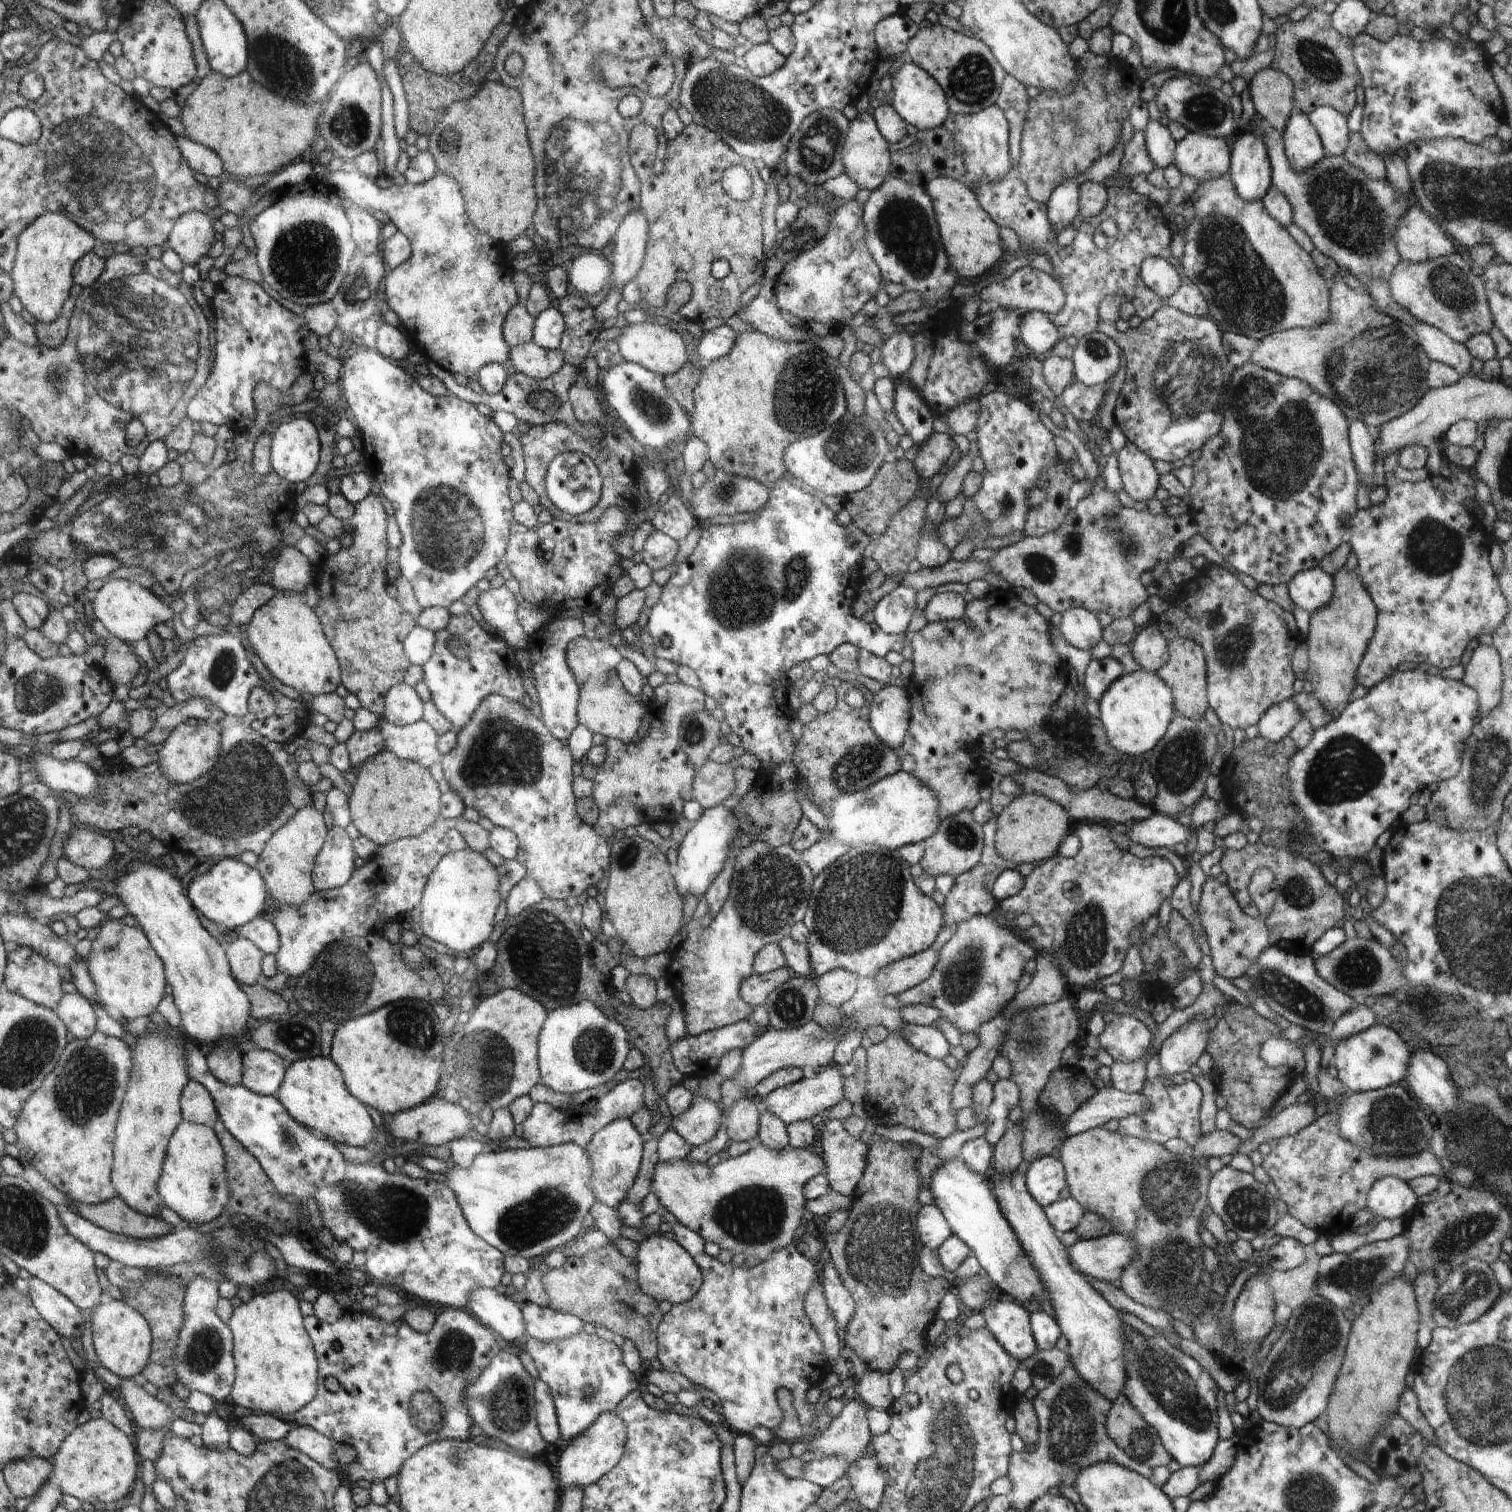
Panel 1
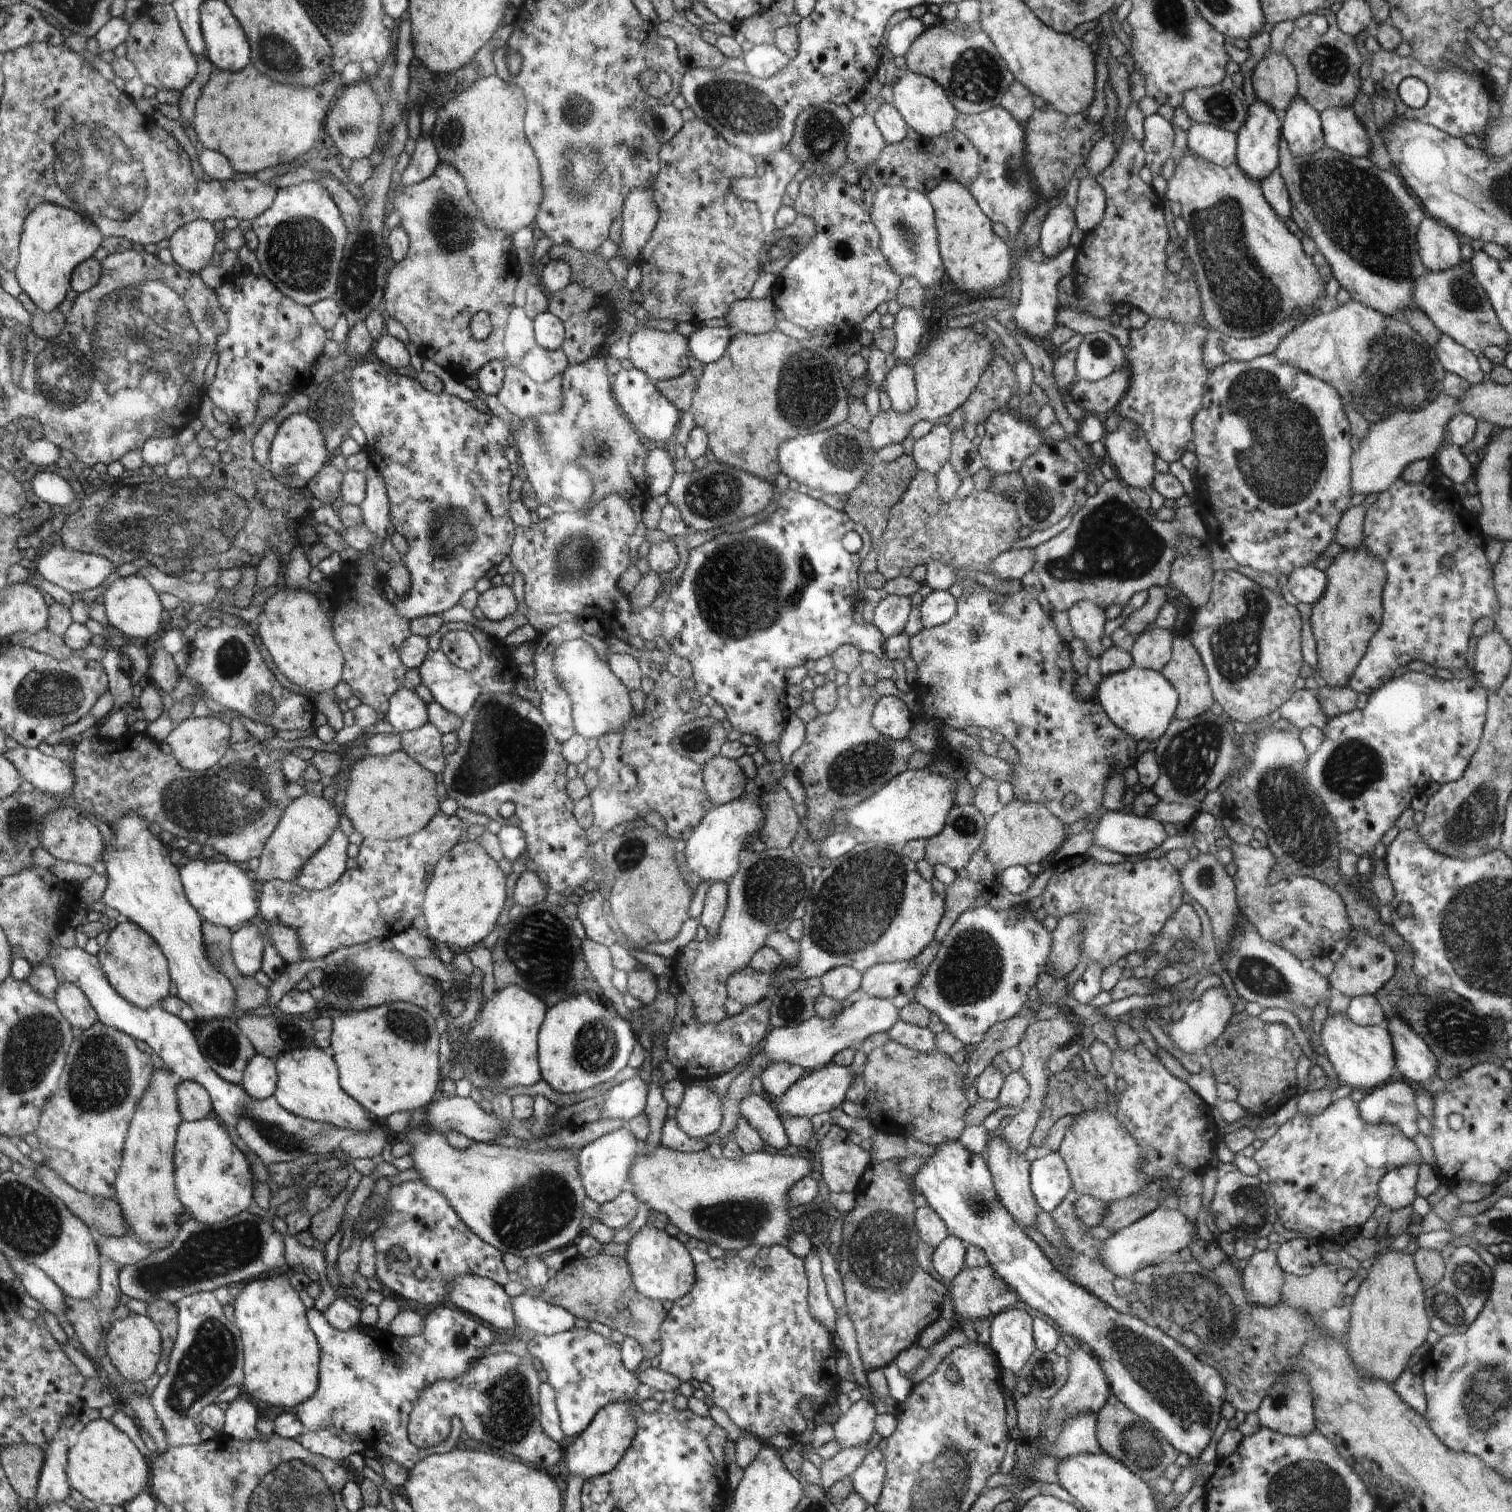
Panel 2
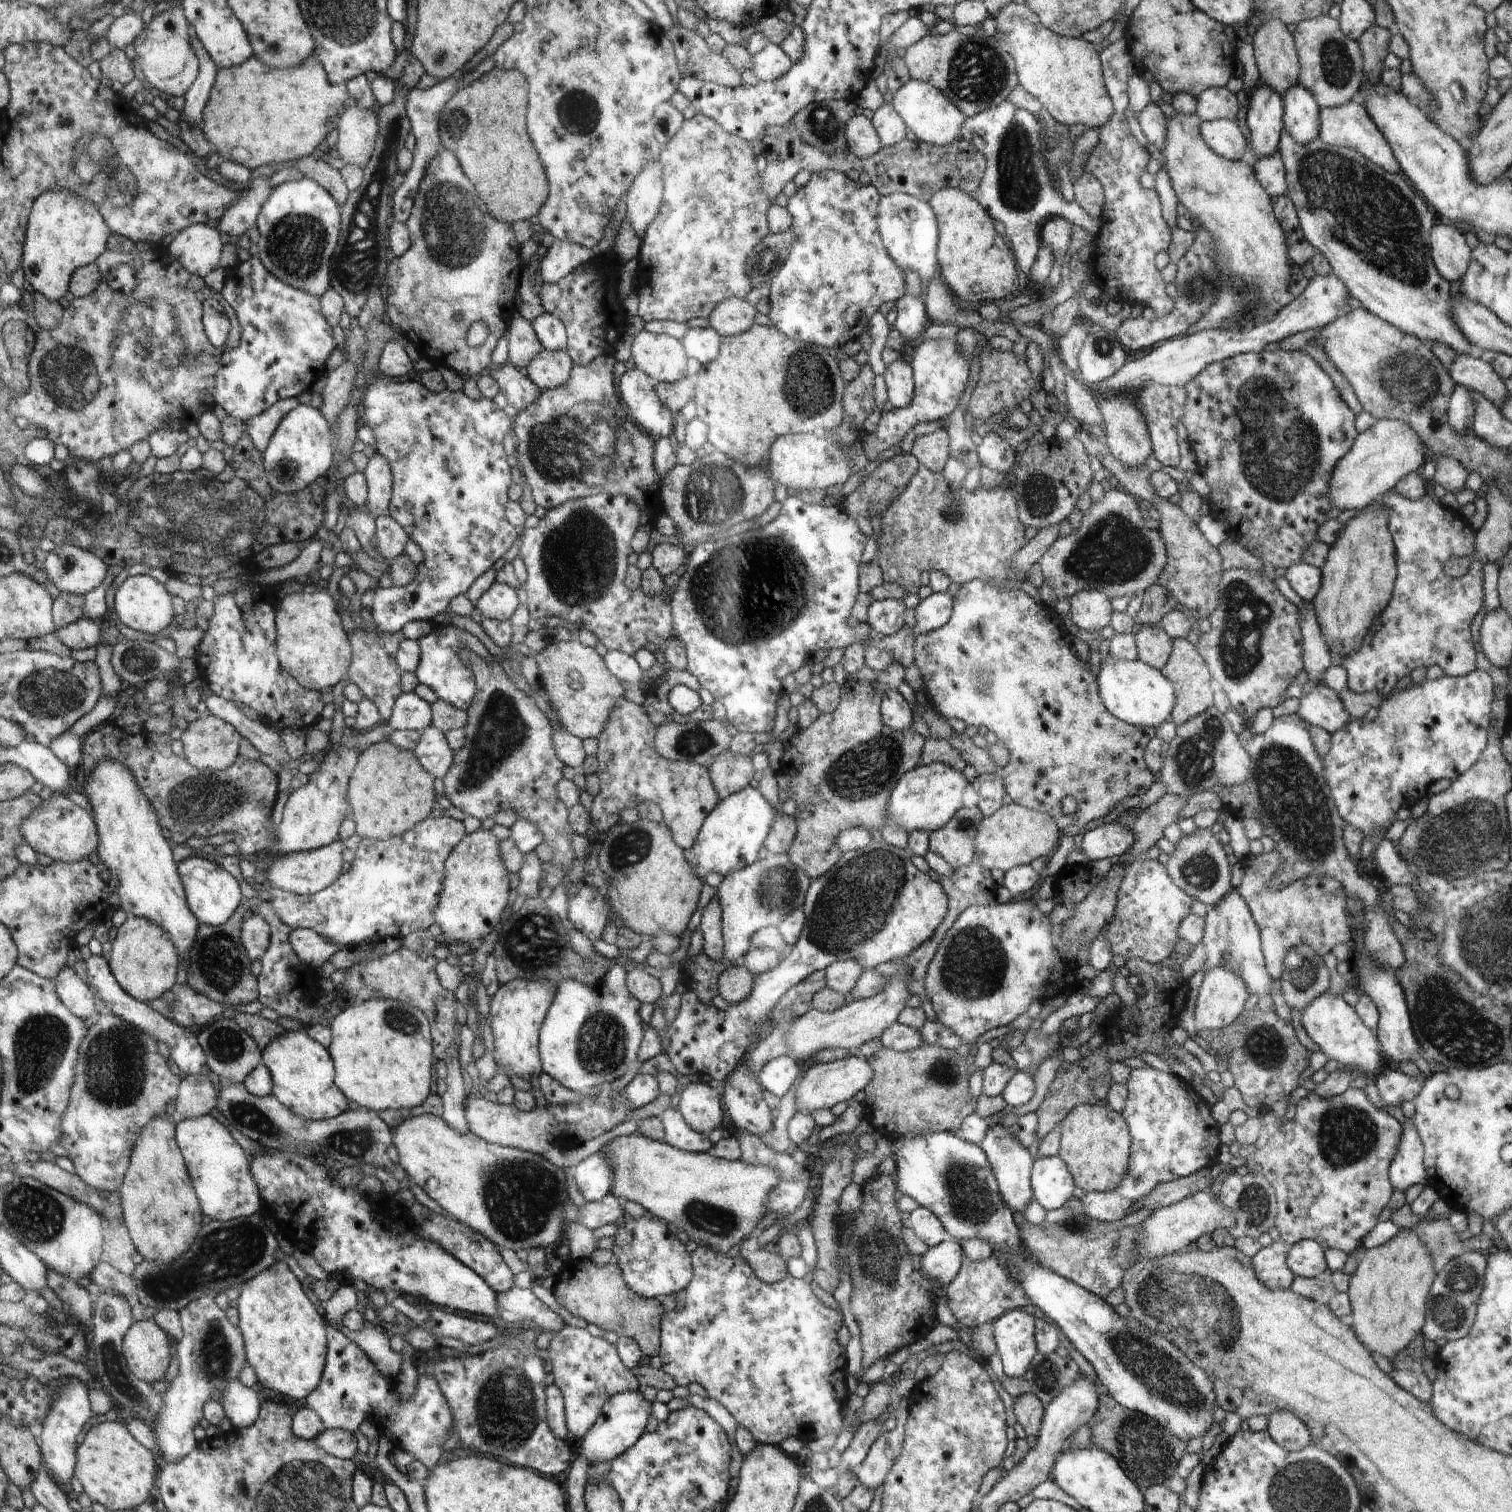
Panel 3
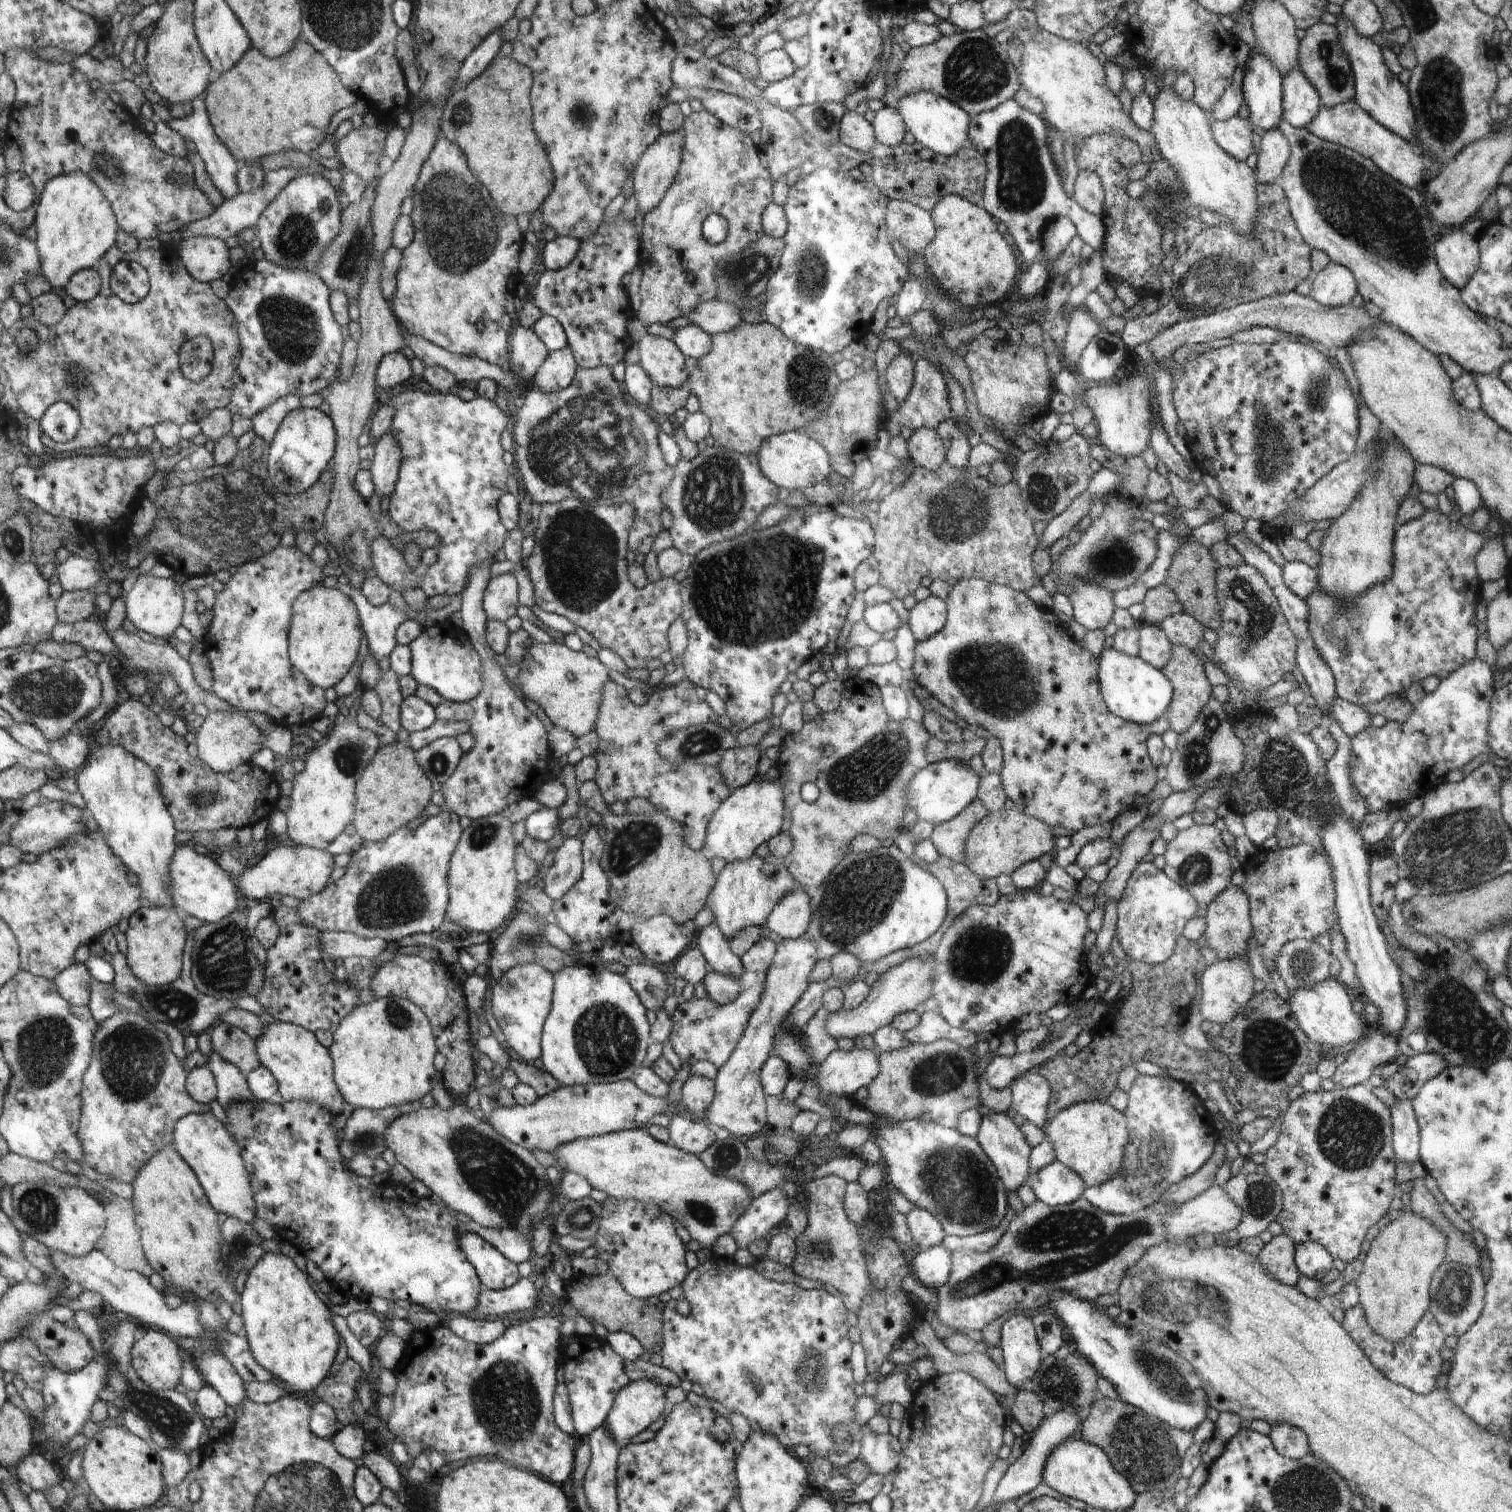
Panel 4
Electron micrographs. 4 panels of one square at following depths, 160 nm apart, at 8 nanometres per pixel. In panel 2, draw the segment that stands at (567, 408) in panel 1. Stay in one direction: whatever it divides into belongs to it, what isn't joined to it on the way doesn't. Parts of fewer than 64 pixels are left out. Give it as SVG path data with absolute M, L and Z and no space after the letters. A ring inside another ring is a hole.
M506 363L503 385L497 397L502 406L522 421L537 419L561 405L562 379L560 376L539 383L532 380L522 368Z

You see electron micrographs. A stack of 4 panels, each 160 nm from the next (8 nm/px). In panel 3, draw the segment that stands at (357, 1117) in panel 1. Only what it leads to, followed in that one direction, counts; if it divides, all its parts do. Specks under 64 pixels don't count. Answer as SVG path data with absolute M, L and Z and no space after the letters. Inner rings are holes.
M286 1030L263 1051L263 1064L271 1071L274 1096L305 1119L331 1119L348 1110L346 1095L334 1083L335 1063L330 1051L306 1031Z

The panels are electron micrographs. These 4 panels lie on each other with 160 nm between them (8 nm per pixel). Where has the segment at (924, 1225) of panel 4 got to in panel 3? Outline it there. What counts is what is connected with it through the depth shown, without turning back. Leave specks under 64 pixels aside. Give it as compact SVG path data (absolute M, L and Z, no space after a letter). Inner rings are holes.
M918 1207L908 1214L907 1226L912 1228L915 1235L929 1247L950 1239L941 1220L924 1207Z

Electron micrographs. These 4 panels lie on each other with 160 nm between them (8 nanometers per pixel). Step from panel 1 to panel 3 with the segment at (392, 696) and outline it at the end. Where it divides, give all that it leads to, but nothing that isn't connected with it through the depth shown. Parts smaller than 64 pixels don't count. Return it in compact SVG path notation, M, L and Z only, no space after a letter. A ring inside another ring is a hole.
M402 693L394 704L388 724L397 730L422 731L433 721L431 705L416 693Z

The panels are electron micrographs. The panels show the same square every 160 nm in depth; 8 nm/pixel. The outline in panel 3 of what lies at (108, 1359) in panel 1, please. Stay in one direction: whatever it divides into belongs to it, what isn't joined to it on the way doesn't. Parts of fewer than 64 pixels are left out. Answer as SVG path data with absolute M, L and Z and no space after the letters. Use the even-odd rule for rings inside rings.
M136 1321L124 1343L130 1368L147 1383L164 1381L172 1364L172 1343L172 1336L162 1326Z

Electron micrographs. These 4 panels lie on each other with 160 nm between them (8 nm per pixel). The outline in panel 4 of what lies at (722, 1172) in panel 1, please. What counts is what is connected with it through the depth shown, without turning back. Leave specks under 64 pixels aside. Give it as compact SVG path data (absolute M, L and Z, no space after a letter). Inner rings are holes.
M628 1129L596 1137L586 1137L564 1143L554 1152L554 1157L564 1171L586 1177L592 1188L606 1192L608 1196L624 1200L635 1198L637 1201L659 1206L671 1214L696 1240L712 1254L717 1238L730 1234L733 1224L740 1218L751 1203L751 1194L740 1179L729 1179L708 1170L697 1155L678 1147L660 1142L645 1129Z

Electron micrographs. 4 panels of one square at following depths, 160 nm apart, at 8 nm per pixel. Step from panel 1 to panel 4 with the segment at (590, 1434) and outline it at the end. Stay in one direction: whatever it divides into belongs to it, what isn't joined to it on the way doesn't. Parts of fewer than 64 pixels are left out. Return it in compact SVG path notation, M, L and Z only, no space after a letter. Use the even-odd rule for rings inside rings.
M649 1378L630 1382L626 1388L620 1390L620 1393L616 1396L615 1406L604 1422L616 1442L619 1440L630 1440L631 1442L631 1439L638 1433L660 1424L666 1416L664 1413L667 1402L666 1390L659 1382Z

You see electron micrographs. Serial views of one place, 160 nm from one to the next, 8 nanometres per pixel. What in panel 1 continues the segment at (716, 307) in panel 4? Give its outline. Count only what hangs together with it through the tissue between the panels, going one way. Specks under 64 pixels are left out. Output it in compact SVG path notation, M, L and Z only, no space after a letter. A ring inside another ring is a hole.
M765 279L764 286L749 305L741 311L739 317L750 324L757 331L770 338L780 339L784 342L818 340L817 337L808 338L806 330L798 330L782 319L777 307L774 294L774 280Z

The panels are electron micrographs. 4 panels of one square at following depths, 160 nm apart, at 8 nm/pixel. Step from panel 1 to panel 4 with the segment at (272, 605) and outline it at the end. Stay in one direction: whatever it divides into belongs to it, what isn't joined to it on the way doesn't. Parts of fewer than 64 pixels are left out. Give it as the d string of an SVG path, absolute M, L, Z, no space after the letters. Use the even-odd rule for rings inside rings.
M313 586L299 595L300 602L294 602L288 631L289 659L310 682L326 690L340 682L356 660L363 636L361 618L358 618L354 601L340 588Z

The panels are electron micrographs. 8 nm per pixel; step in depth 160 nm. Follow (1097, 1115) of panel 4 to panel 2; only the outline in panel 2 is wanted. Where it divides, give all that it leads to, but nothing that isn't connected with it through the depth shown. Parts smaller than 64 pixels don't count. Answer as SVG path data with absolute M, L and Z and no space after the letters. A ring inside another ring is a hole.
M1088 1109L1082 1114L1075 1115L1072 1124L1065 1130L1065 1135L1058 1147L1059 1154L1066 1160L1073 1182L1073 1191L1079 1194L1088 1194L1104 1201L1106 1204L1132 1194L1143 1191L1143 1188L1152 1181L1162 1179L1147 1179L1140 1170L1141 1156L1134 1137L1118 1122L1114 1114L1101 1109Z

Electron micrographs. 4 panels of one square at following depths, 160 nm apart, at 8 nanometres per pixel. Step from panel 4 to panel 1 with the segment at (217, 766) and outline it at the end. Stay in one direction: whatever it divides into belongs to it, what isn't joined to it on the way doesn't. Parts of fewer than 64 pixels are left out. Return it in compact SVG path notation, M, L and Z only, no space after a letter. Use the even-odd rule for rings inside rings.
M200 722L198 726L179 723L159 751L160 762L166 774L175 783L189 783L214 768L222 754L222 734L213 724Z

